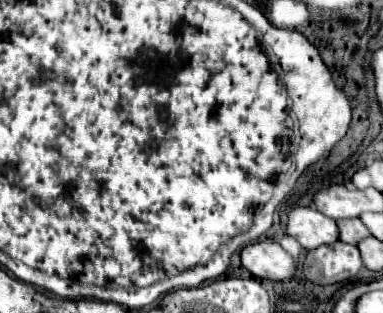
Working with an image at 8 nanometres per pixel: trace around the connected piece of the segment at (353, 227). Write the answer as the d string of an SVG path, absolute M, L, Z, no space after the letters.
M339 219L337 221L337 227L339 227L339 241L343 243L357 243L361 241L363 237L367 237L367 227L359 221L359 219Z

